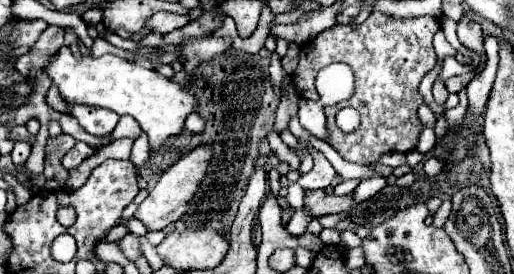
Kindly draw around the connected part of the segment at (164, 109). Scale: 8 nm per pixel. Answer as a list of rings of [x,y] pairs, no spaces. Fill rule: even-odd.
[[[62,47],[46,73],[52,77],[54,85],[58,85],[66,103],[88,103],[94,107],[106,107],[118,115],[132,115],[150,139],[150,153],[158,153],[172,135],[182,133],[186,117],[198,111],[198,101],[186,87],[154,69],[140,67],[116,55],[76,59],[70,47]]]

